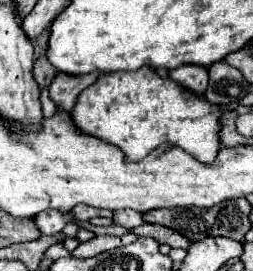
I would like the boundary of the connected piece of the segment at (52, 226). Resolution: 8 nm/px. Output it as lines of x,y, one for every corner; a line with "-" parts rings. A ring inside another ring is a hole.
46,210
36,214
36,226
42,234
60,234
66,224
76,224
74,214
60,210

